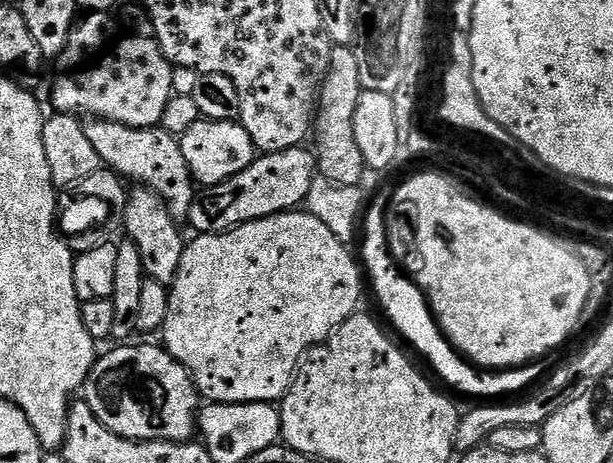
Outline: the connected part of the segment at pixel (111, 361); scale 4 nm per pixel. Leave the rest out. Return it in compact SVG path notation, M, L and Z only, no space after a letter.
M118 344L115 350L110 350L106 355L99 357L95 361L94 366L90 370L90 374L86 377L86 385L84 387L84 400L88 404L88 408L92 408L92 412L96 416L96 420L100 420L100 424L104 424L104 428L108 428L113 434L119 434L121 438L131 438L134 442L188 442L195 437L196 427L199 425L200 411L200 395L194 386L194 378L185 370L180 363L175 360L171 354L167 352L161 345L155 346L130 346L134 344Z

